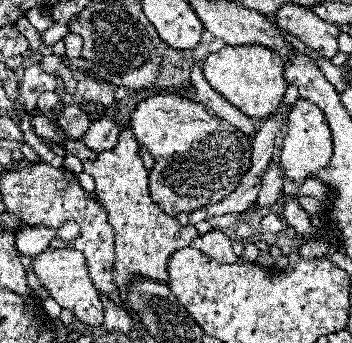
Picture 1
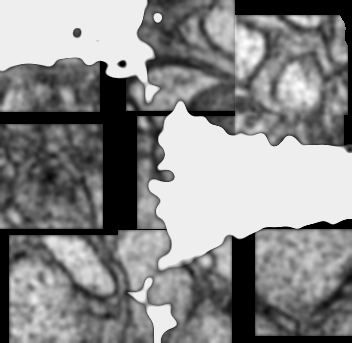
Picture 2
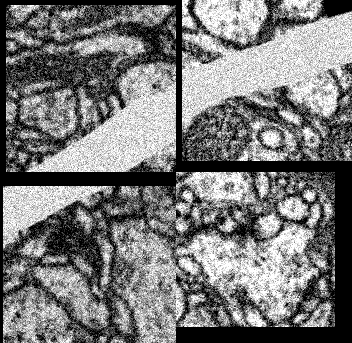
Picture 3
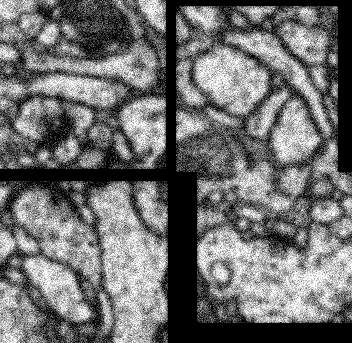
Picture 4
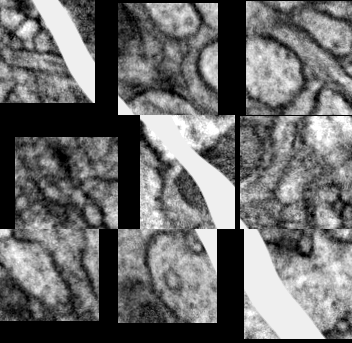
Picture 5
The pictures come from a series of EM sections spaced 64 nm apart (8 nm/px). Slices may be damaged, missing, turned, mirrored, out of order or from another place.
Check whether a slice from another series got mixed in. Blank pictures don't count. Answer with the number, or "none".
none

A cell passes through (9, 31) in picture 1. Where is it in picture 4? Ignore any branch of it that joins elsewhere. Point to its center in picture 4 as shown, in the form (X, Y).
(8, 54)

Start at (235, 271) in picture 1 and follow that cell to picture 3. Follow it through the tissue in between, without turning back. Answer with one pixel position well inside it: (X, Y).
(275, 272)

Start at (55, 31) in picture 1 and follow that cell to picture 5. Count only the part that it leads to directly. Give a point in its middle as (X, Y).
(29, 30)

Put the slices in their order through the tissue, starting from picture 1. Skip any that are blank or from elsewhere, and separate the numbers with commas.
1, 5, 4, 2, 3

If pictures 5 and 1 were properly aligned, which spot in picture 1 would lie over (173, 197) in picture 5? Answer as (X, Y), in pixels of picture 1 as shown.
(158, 190)

